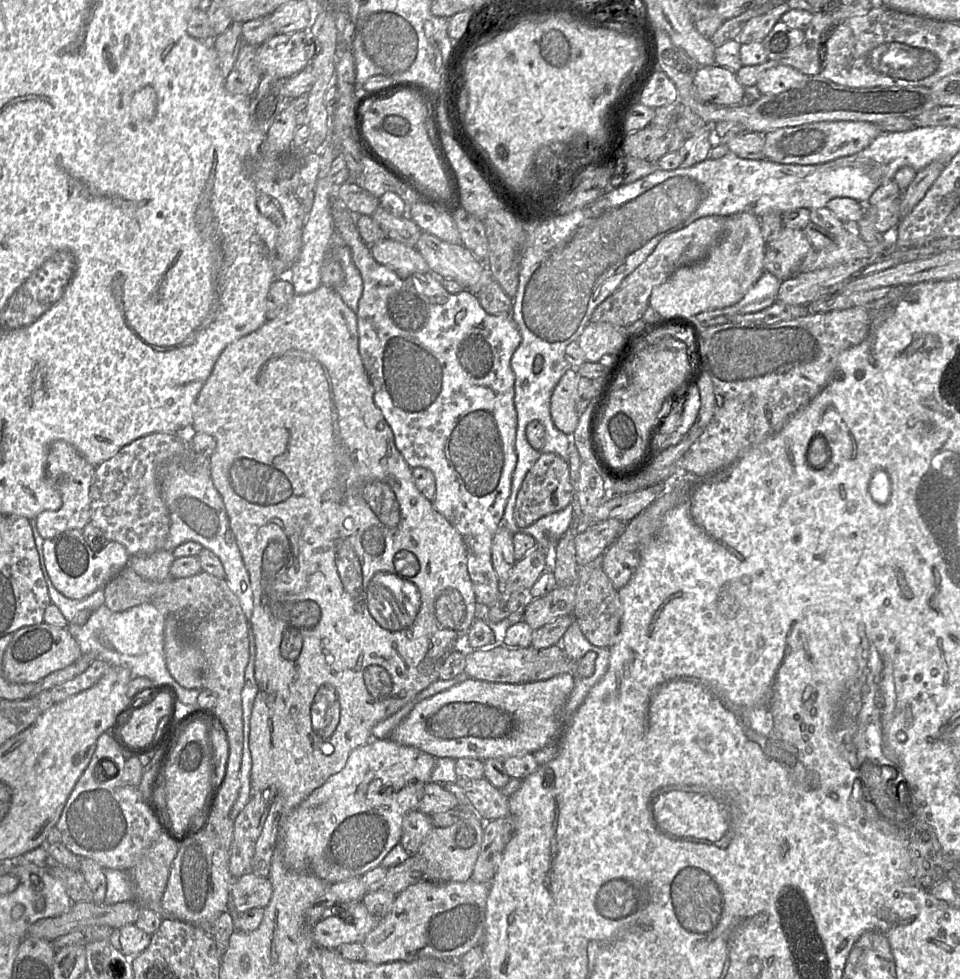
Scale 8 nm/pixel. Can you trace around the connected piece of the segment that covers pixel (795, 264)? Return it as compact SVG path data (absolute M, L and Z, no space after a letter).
M783 228L780 235L766 245L764 269L779 280L786 280L799 273L800 264L812 250L803 230Z

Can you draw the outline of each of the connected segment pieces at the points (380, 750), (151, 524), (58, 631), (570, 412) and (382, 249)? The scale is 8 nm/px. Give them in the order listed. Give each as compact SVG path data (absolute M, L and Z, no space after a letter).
M388 737L382 739L370 739L366 744L353 750L342 770L332 775L319 788L315 789L301 804L299 804L286 818L281 819L280 838L283 841L283 860L286 866L296 872L311 873L324 880L329 885L343 882L354 877L362 877L368 871L381 865L390 850L400 843L402 835L403 820L413 810L417 810L421 800L424 787L431 782L436 758L421 751L418 748L398 744Z
M155 432L135 439L114 456L95 467L90 486L90 522L101 529L110 541L122 544L131 556L150 555L163 550L170 528L170 517L162 498L158 480L158 466L172 459L193 459L189 444L178 435Z
M45 622L24 626L12 633L11 641L5 649L3 675L14 684L37 683L52 672L71 665L81 655L77 641L67 628L58 628Z
M569 368L556 385L550 399L550 413L555 427L572 436L579 423L575 410L580 375Z
M388 237L370 246L373 258L392 269L399 277L406 279L414 273L428 273L429 266L415 247Z

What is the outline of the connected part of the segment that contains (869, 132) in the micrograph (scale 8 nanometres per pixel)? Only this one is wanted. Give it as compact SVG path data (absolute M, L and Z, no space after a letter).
M863 121L815 122L779 128L764 135L765 157L779 164L823 164L862 151L882 132L876 124Z

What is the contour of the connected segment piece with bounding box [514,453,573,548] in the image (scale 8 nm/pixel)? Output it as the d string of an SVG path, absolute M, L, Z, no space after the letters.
M554 453L541 454L539 459L527 473L516 498L514 517L520 531L530 531L537 541L541 542L541 548L549 542L546 535L539 531L543 525L534 526L529 523L541 519L547 515L560 512L571 505L573 498L573 486L570 478L570 469L567 460Z

